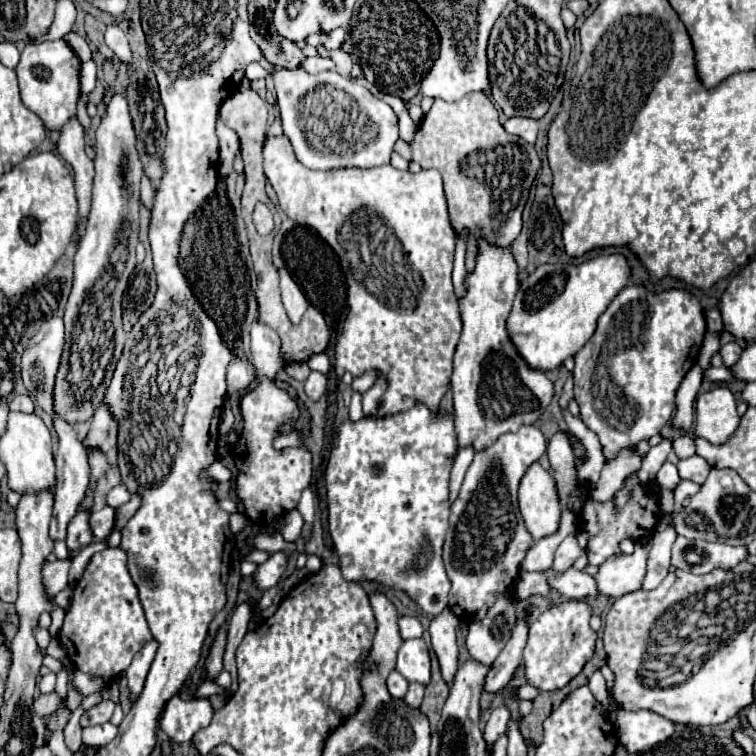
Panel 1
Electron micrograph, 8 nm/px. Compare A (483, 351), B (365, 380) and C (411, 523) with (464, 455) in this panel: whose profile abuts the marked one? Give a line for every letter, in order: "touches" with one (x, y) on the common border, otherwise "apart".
A: touches (467, 445)
B: apart
C: touches (449, 477)

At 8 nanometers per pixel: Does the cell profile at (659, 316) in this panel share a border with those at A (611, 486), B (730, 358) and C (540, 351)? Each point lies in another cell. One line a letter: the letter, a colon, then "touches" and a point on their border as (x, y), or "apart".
A: touches (619, 451)
B: apart
C: touches (599, 317)

